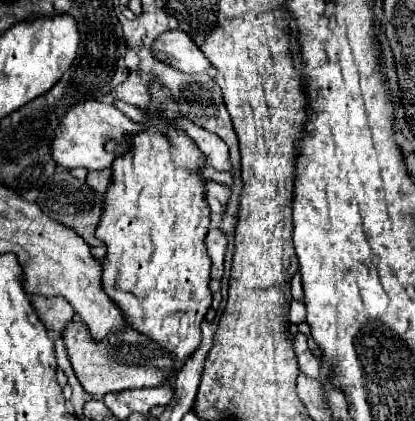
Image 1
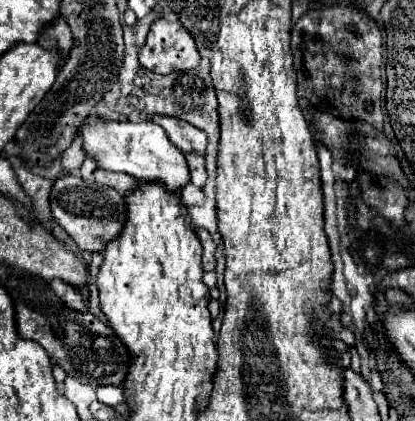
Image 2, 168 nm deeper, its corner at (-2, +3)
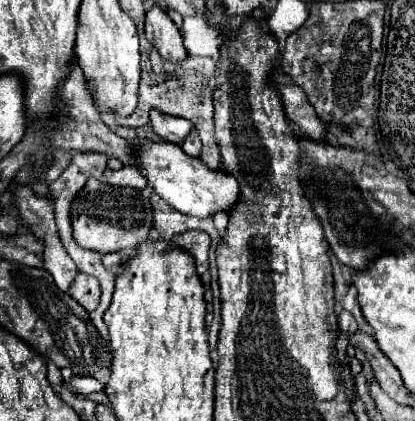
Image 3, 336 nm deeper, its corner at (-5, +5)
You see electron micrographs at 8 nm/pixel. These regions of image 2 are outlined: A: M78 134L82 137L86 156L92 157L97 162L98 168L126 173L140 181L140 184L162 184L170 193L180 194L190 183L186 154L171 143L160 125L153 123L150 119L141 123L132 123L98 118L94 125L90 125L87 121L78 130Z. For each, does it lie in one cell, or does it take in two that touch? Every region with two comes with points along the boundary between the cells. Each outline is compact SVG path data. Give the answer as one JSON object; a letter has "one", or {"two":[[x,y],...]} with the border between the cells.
{"A":"one"}

